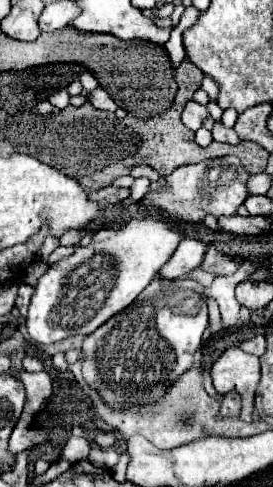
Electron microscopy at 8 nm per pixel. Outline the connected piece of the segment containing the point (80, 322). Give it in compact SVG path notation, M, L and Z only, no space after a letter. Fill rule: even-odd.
M132 219L120 229L100 229L88 247L78 247L72 257L50 265L50 269L40 277L34 297L28 309L26 327L36 343L56 343L70 335L90 335L94 329L104 325L110 317L126 309L156 277L158 269L170 259L180 243L180 235L166 227L160 219Z

